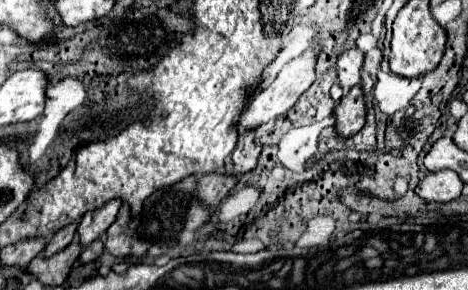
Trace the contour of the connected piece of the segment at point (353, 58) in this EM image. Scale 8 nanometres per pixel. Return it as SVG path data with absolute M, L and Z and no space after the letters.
M349 48L337 58L337 78L343 92L361 84L361 66L363 66L363 52L359 48Z

